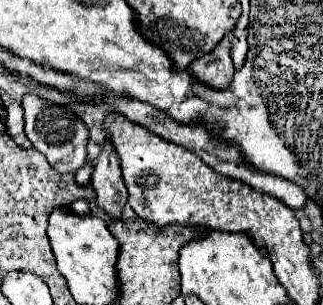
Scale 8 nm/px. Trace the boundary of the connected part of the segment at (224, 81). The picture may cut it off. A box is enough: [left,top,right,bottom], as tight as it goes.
[190,37,234,89]

